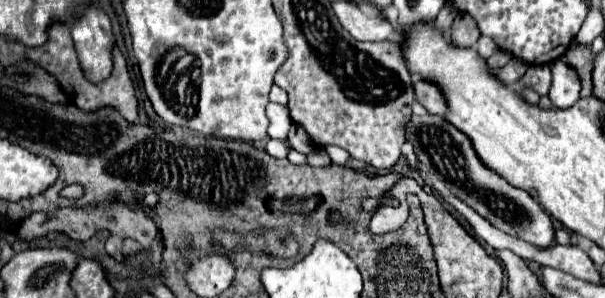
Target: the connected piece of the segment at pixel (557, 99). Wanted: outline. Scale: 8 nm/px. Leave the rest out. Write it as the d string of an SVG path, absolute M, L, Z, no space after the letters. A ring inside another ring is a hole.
M560 59L552 61L550 69L552 69L552 87L548 95L554 107L564 109L566 105L574 105L580 99L580 89L582 89L578 73Z

